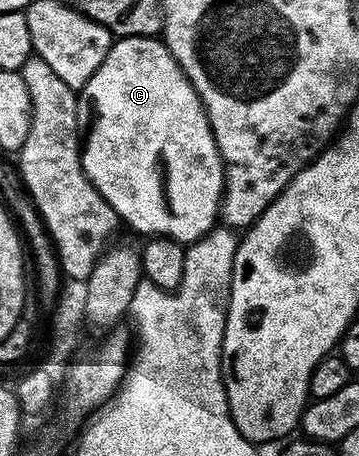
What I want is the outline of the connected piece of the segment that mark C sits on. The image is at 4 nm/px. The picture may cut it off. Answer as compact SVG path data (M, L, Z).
M147 35L117 38L113 42L112 48L106 53L102 65L98 65L94 77L90 77L88 84L82 88L82 95L83 98L84 95L88 98L88 107L92 110L92 124L88 127L88 135L86 131L83 136L80 160L84 166L86 177L94 185L94 189L98 189L98 193L102 193L102 197L108 202L110 209L114 209L117 220L123 226L125 223L126 226L133 227L138 234L144 235L143 237L163 237L185 245L198 241L207 231L211 231L213 227L217 226L220 199L224 196L224 168L226 164L220 157L220 150L214 141L212 126L204 111L202 101L198 97L194 85L190 85L186 73L182 73L178 61L174 61L168 46L159 38Z

